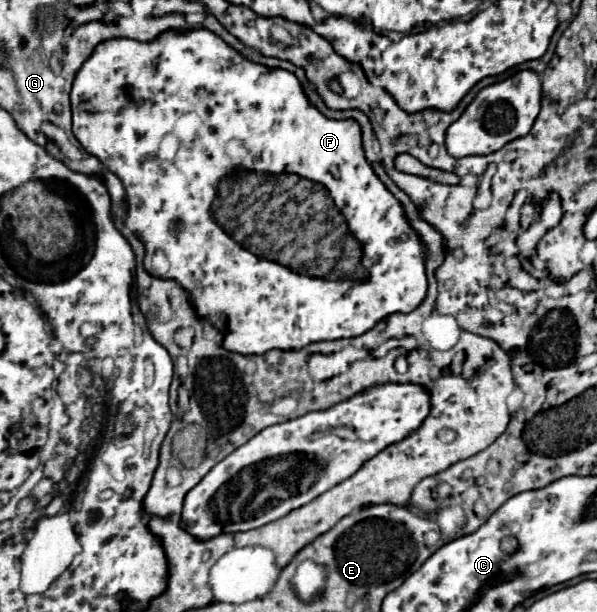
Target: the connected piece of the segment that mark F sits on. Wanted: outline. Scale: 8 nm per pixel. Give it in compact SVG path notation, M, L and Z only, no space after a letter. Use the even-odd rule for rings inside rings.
M206 28L184 32L166 30L150 42L132 38L100 42L74 76L70 104L72 132L76 140L124 184L128 208L126 226L146 248L146 272L158 276L152 268L152 256L156 250L162 250L170 262L170 270L164 278L178 280L188 292L196 316L224 334L222 346L226 350L250 356L266 354L268 350L300 350L320 340L354 338L374 328L376 322L392 312L412 312L424 300L428 288L424 274L424 246L410 228L400 202L386 190L366 162L360 124L356 120L330 120L320 114L308 102L292 72L266 68L248 60ZM232 138L240 138L246 144L250 152L248 158L230 160L224 154L224 144ZM238 170L298 174L326 186L334 204L344 214L352 236L362 244L366 278L306 278L236 244L214 218L206 214L206 208L212 206L220 180L226 180Z

